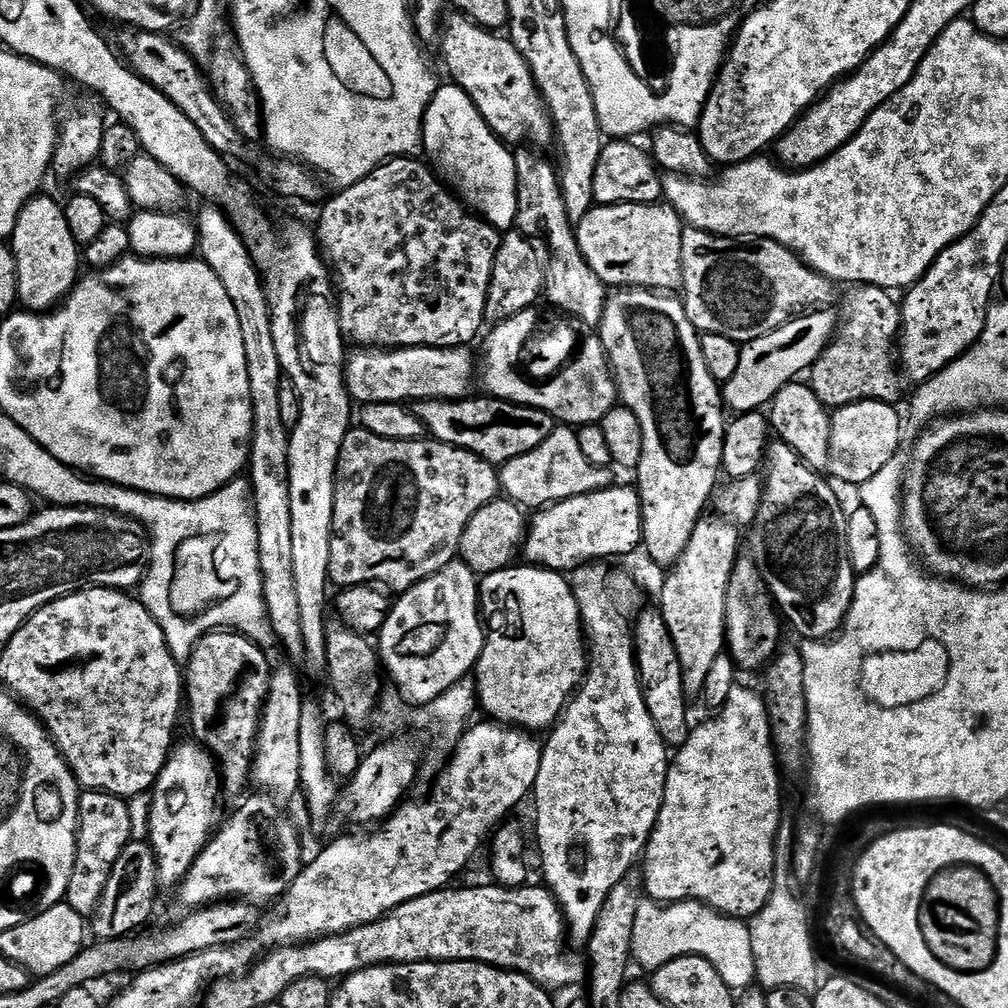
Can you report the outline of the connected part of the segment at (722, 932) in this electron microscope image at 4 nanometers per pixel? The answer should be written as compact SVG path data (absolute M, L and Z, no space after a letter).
M693 899L667 906L656 902L641 903L636 911L632 947L637 953L653 956L657 965L677 960L679 956L705 956L733 990L748 988L756 980L749 925L743 919L717 914Z

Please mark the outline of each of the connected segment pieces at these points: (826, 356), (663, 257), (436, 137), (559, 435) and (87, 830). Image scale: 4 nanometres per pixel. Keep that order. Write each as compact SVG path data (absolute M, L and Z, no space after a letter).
M864 286L859 290L848 304L848 317L843 317L827 348L810 369L813 391L832 410L858 400L892 402L900 392L901 373L894 363L894 345L900 335L901 305L887 288Z
M655 204L593 206L575 225L584 263L612 286L676 290L684 279L682 238L685 225L675 207Z
M448 82L445 88L437 87L433 91L432 99L424 110L422 148L425 153L428 151L427 159L431 167L451 185L461 200L471 205L493 228L508 230L515 225L512 223L518 220L520 199L516 196L516 158L513 149L492 131L482 113L476 109L474 101L459 84Z
M572 426L561 427L553 427L551 434L536 448L503 461L498 475L507 499L515 500L522 506L545 506L613 483L611 467L591 464L586 454L582 454L577 429Z
M99 790L85 791L80 797L80 832L76 836L76 861L70 874L66 902L82 917L95 913L116 861L133 839L132 812L124 804L127 803L121 797Z

